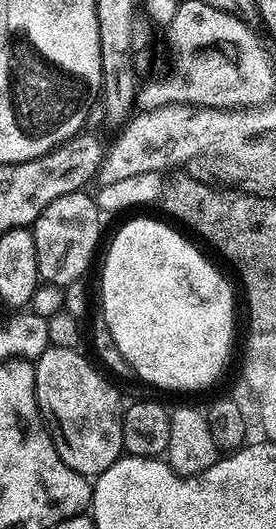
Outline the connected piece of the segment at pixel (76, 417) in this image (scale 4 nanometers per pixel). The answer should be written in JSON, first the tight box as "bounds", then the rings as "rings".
{"bounds":[34,346,125,477],"rings":[[[52,346],[44,349],[34,360],[35,396],[39,413],[47,424],[47,431],[55,442],[61,461],[65,461],[65,465],[77,473],[97,477],[124,454],[125,399],[119,396],[118,389],[110,383],[112,380],[81,352],[79,349]]]}

